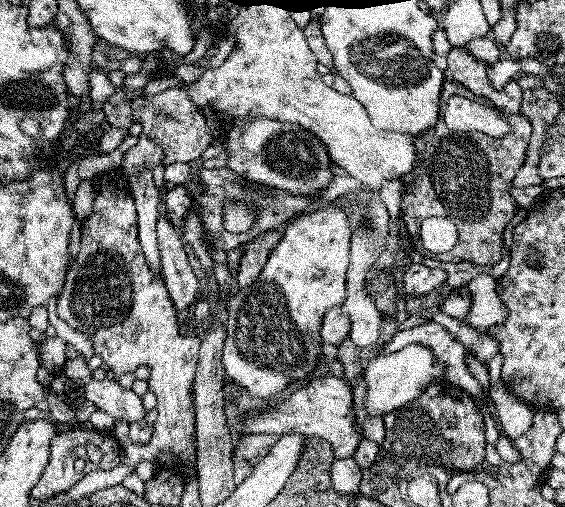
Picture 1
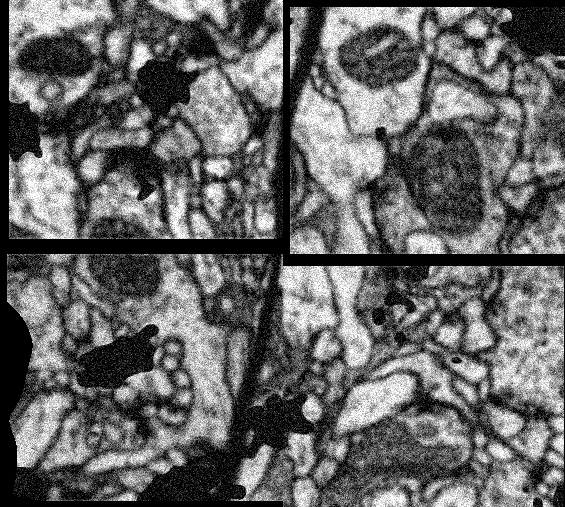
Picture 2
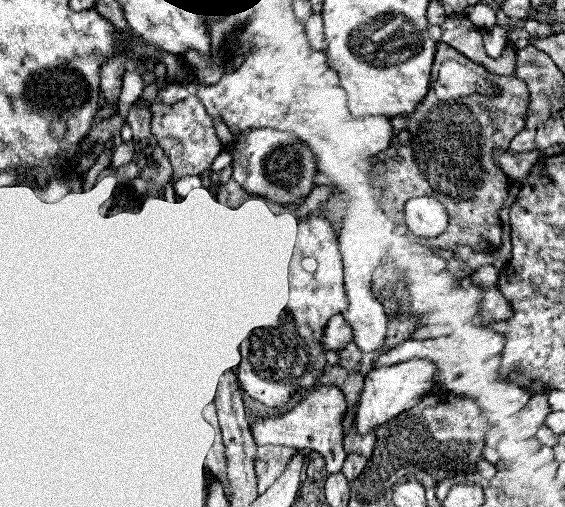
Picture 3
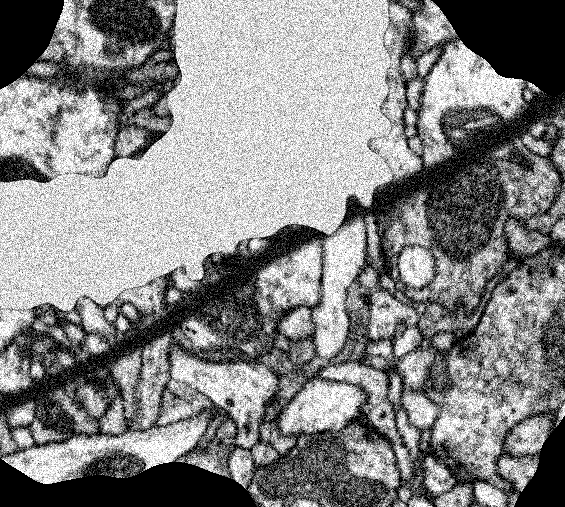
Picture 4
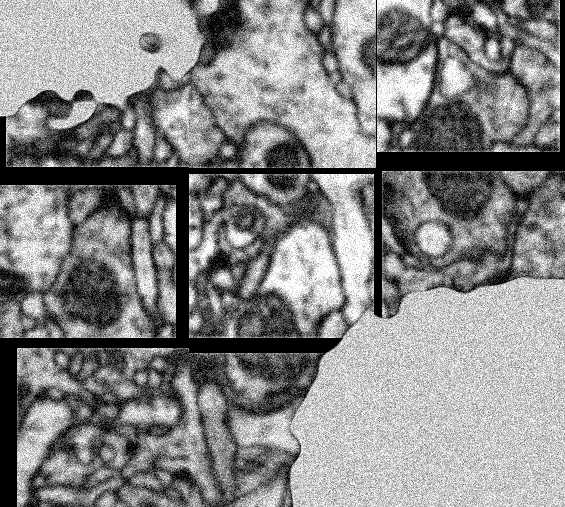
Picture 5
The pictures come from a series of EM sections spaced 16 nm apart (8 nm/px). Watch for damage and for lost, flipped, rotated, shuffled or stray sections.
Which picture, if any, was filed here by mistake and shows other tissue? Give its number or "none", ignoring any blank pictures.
none

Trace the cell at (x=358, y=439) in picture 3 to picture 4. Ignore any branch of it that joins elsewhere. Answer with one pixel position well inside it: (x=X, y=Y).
(x=269, y=435)

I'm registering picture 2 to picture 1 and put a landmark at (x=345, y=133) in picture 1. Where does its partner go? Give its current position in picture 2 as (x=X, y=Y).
(x=323, y=142)

